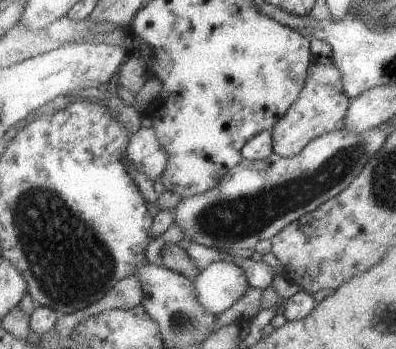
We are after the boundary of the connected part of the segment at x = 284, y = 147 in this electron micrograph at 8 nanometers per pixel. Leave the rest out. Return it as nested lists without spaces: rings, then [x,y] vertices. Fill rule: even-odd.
[[[314,60],[305,90],[285,118],[273,128],[275,152],[288,158],[298,156],[312,140],[340,128],[349,115],[352,103],[337,65],[324,65]]]

